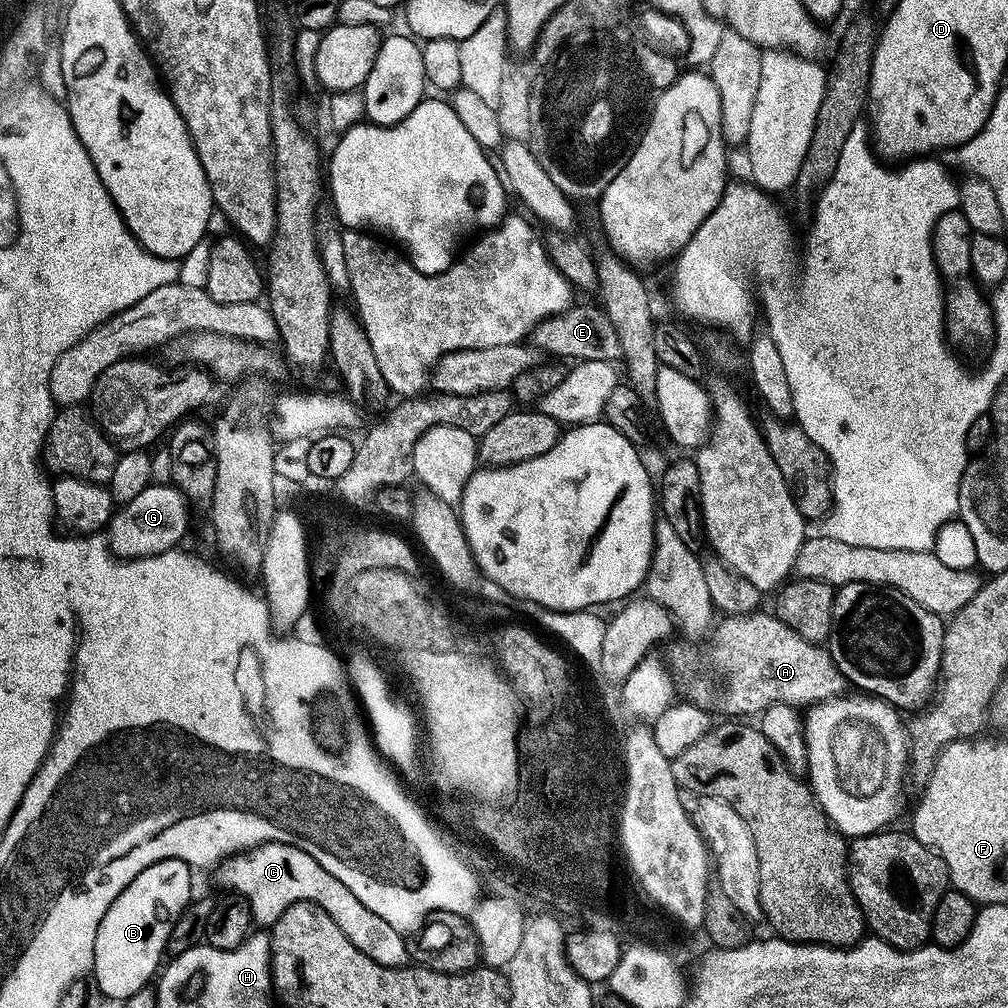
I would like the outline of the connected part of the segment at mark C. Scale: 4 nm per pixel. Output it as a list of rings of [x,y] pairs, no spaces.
[[[259,844],[256,848],[250,848],[237,852],[235,856],[229,856],[215,869],[216,880],[222,887],[228,888],[233,893],[239,894],[247,900],[252,919],[257,925],[275,924],[278,917],[285,912],[294,902],[310,902],[317,904],[334,922],[338,922],[338,930],[354,942],[366,958],[378,962],[387,968],[402,968],[409,963],[410,948],[404,945],[405,937],[390,922],[382,922],[378,914],[374,914],[334,874],[322,870],[306,850],[302,850],[293,844]]]

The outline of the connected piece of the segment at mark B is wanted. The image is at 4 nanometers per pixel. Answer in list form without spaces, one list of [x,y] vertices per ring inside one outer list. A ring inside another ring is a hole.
[[[163,860],[152,864],[149,868],[143,868],[138,878],[134,878],[134,882],[130,882],[130,886],[126,886],[126,890],[122,890],[122,894],[118,894],[118,898],[114,898],[114,902],[106,910],[98,926],[98,934],[92,943],[94,962],[91,975],[98,982],[104,997],[109,1001],[128,1000],[134,994],[138,994],[138,990],[148,988],[150,981],[157,975],[162,964],[160,955],[163,957],[168,947],[170,930],[193,899],[192,872],[190,865],[181,860]]]

